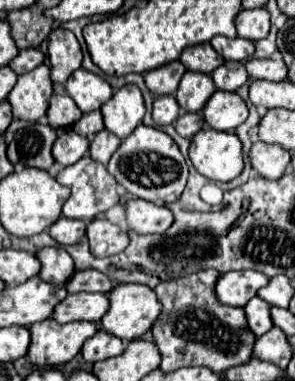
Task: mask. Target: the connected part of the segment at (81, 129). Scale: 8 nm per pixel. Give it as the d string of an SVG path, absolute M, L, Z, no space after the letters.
M100 111L84 113L82 119L72 125L72 131L76 131L78 135L82 135L86 139L92 139L102 129L104 129L104 123L102 123L102 113Z

